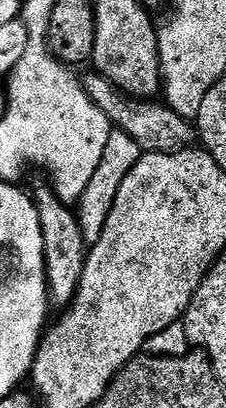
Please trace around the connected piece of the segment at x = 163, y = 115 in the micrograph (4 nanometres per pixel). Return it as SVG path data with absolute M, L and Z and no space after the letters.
M90 73L82 78L82 87L96 106L103 110L104 115L118 130L125 131L144 154L163 152L169 154L175 151L186 150L195 141L195 131L186 116L181 116L173 108L158 101L136 100L118 90L109 79Z

